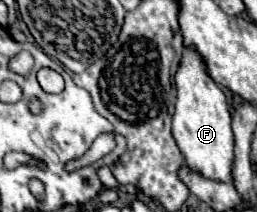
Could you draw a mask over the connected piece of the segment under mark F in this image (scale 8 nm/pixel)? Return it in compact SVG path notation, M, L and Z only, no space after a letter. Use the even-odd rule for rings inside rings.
M184 48L184 58L180 70L176 72L176 112L172 122L172 134L182 150L186 164L192 172L202 178L210 178L216 182L232 184L232 166L234 166L234 136L232 136L232 116L226 102L224 92L216 86L216 82L206 74L202 60L194 50Z

